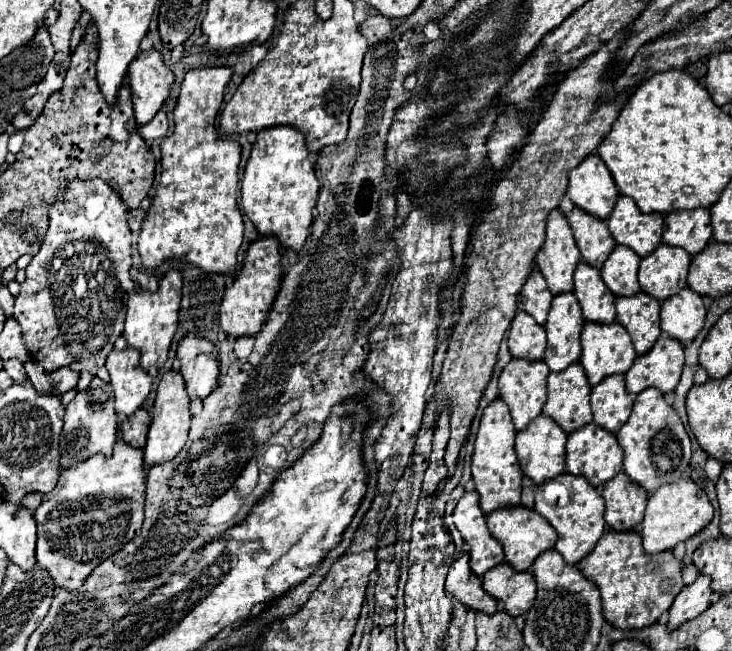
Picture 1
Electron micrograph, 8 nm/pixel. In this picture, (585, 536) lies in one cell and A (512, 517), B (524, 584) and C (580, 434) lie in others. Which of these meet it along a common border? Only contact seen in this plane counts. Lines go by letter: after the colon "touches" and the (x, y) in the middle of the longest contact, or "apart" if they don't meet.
A: touches (549, 522)
B: apart
C: touches (583, 476)

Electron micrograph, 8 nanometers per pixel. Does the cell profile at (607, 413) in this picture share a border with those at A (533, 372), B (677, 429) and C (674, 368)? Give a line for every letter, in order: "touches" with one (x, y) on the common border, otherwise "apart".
A: apart
B: touches (629, 415)
C: touches (625, 386)

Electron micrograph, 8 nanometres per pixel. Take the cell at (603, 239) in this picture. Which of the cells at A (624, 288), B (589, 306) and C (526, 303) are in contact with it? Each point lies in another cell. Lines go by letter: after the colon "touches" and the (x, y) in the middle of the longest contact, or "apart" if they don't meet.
A: touches (606, 256)
B: touches (590, 264)
C: apart

